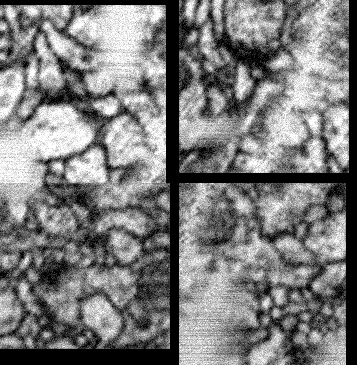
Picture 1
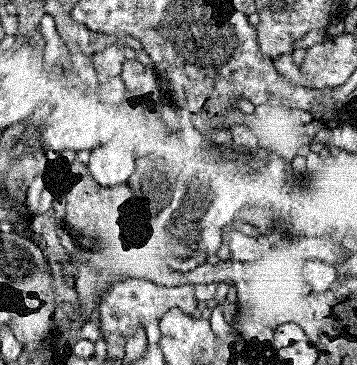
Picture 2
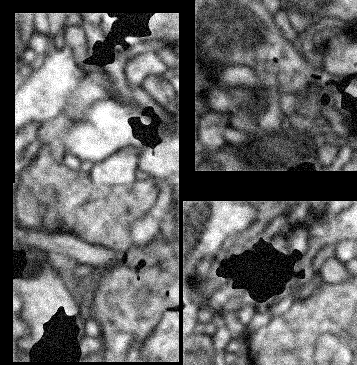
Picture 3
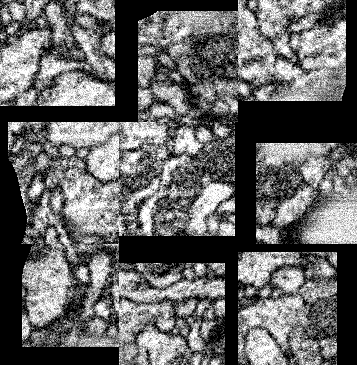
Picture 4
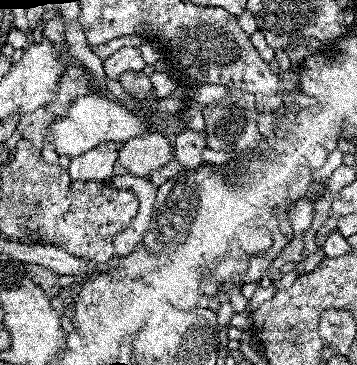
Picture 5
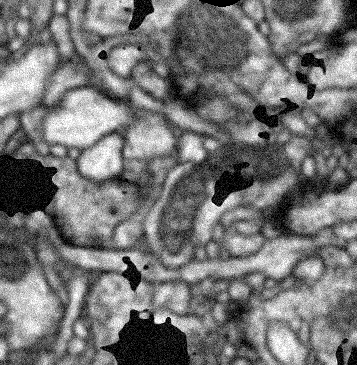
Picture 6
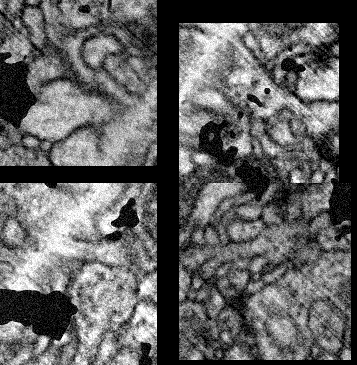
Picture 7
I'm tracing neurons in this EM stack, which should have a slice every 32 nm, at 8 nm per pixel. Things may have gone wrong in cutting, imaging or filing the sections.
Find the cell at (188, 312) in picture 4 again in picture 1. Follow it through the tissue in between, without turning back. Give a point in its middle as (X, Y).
(9, 260)

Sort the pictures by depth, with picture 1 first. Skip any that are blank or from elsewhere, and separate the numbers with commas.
1, 2, 4, 6, 7, 3, 5

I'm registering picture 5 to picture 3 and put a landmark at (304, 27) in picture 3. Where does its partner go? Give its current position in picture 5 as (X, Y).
(280, 46)

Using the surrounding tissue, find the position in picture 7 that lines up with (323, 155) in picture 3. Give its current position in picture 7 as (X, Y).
(295, 180)

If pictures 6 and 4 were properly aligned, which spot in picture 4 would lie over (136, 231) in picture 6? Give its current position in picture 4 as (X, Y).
(132, 223)

